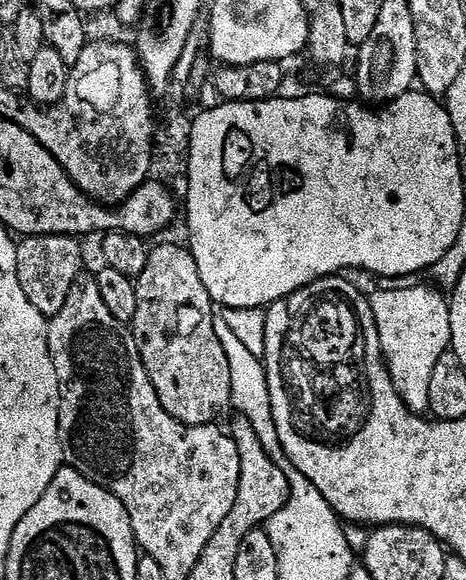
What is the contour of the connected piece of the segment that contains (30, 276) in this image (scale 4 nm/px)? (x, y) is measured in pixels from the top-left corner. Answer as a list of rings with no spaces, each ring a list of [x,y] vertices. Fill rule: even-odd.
[[[66,233],[53,235],[37,235],[23,237],[17,244],[17,271],[21,279],[21,287],[25,295],[29,295],[29,303],[41,311],[48,319],[55,317],[61,307],[65,307],[65,299],[69,299],[69,290],[73,283],[84,272],[83,249],[74,236]]]

